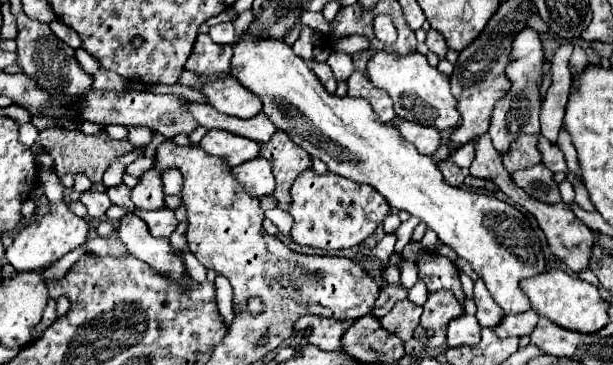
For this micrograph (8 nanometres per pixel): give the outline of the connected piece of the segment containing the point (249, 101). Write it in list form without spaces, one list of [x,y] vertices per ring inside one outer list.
[[[182,70],[178,82],[182,86],[198,90],[206,98],[206,104],[228,116],[252,118],[256,112],[262,110],[260,98],[248,92],[234,76],[224,74],[206,78],[206,76],[196,76],[196,72]]]

